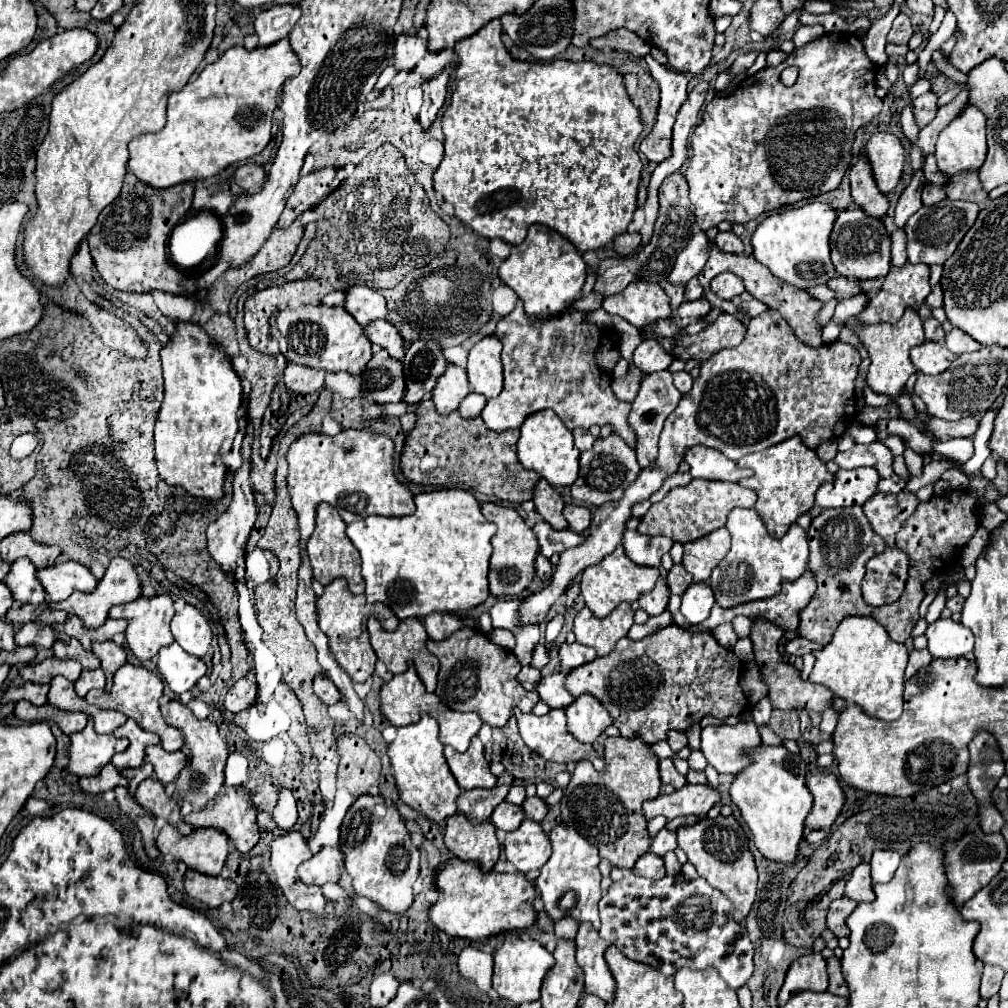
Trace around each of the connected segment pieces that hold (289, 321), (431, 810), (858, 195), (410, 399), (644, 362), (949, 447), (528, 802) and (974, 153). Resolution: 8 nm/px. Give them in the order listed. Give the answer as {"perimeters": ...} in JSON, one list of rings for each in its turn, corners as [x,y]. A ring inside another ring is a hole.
{"perimeters":[[[[304,306],[302,310],[284,310],[278,312],[272,320],[270,320],[270,332],[272,338],[280,344],[280,352],[282,356],[288,358],[288,362],[294,364],[302,364],[302,366],[310,366],[316,370],[326,370],[326,372],[348,372],[352,376],[362,374],[362,370],[366,368],[366,364],[372,358],[370,352],[370,340],[362,334],[362,326],[358,322],[354,322],[354,318],[342,308],[342,306]]],[[[422,714],[416,724],[398,728],[394,742],[388,746],[388,758],[394,768],[400,800],[440,828],[446,824],[446,818],[456,814],[456,798],[462,792],[446,766],[442,750],[444,746],[438,740],[438,724],[428,714]]],[[[860,158],[858,164],[850,170],[850,190],[852,200],[872,218],[884,218],[888,212],[888,198],[874,186],[874,178],[870,174],[870,166],[866,166],[866,160]]],[[[414,342],[404,360],[404,402],[418,404],[426,392],[430,392],[436,384],[436,378],[446,370],[446,360],[442,358],[442,350],[438,342]]],[[[642,340],[642,344],[634,350],[632,354],[632,362],[638,370],[642,372],[658,372],[658,370],[666,370],[672,364],[672,356],[658,344],[658,342],[650,342],[650,340]]],[[[956,438],[952,442],[934,442],[934,452],[964,464],[974,456],[972,438]]],[[[532,796],[532,798],[526,798],[526,800],[522,802],[522,810],[524,810],[524,816],[526,816],[526,818],[530,818],[530,820],[534,820],[534,822],[540,822],[540,820],[546,816],[548,806],[546,806],[546,802],[544,802],[542,798]]],[[[968,104],[958,118],[954,118],[940,134],[936,142],[936,162],[942,172],[954,176],[962,170],[978,170],[986,158],[986,116],[974,106]]]]}

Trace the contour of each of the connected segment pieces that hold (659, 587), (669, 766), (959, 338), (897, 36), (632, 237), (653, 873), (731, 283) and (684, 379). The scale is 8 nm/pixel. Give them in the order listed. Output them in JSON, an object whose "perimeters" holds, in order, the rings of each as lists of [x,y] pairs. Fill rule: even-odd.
{"perimeters":[[[[664,576],[658,578],[654,590],[650,592],[644,592],[640,598],[638,598],[638,604],[642,610],[646,610],[650,616],[658,616],[666,610],[668,606],[668,600],[670,600],[670,588],[668,588],[668,582]]],[[[662,758],[660,760],[660,780],[662,780],[662,784],[672,784],[674,788],[686,784],[686,778],[682,774],[678,774],[678,770],[674,768],[672,758]]],[[[954,328],[950,334],[946,334],[944,346],[946,346],[952,354],[956,354],[956,356],[958,356],[958,354],[964,354],[964,352],[976,352],[976,350],[982,348],[974,338],[970,338],[968,334],[962,334],[958,328]]],[[[898,14],[894,24],[892,24],[892,30],[888,32],[888,42],[892,42],[892,44],[908,44],[912,34],[914,34],[914,28],[912,28],[908,16]]],[[[620,234],[614,238],[614,252],[618,256],[632,256],[634,250],[640,246],[640,234]]],[[[646,852],[644,856],[638,858],[636,866],[632,868],[632,874],[658,880],[658,878],[662,878],[662,876],[666,874],[666,870],[664,870],[664,862],[662,862],[662,858],[658,858],[658,856]]],[[[718,274],[718,278],[710,282],[710,290],[722,300],[734,300],[744,292],[744,286],[742,280],[734,274]]],[[[684,370],[672,372],[672,378],[674,378],[674,386],[676,386],[682,394],[686,394],[686,392],[690,390],[690,386],[692,386],[692,376],[690,376],[688,372],[684,372]]]]}

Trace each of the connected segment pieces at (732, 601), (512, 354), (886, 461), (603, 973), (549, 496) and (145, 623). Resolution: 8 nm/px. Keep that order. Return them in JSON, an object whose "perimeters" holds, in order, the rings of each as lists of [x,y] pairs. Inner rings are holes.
{"perimeters":[[[[734,508],[728,514],[726,528],[732,534],[732,548],[712,570],[712,576],[708,580],[718,606],[732,608],[744,602],[770,598],[778,594],[782,582],[792,582],[806,572],[808,540],[806,530],[802,530],[798,524],[792,524],[786,536],[774,538],[766,532],[760,516],[752,508]]],[[[518,302],[516,308],[496,324],[494,336],[504,346],[504,388],[496,398],[488,400],[480,414],[490,430],[520,428],[526,416],[550,408],[558,414],[568,430],[588,430],[592,424],[610,424],[612,430],[634,448],[634,430],[630,430],[626,422],[630,404],[616,400],[610,388],[610,366],[620,358],[620,350],[610,330],[586,322],[584,312],[562,314],[560,318],[550,320],[534,320],[524,314],[522,302]],[[594,342],[600,342],[600,364],[596,360]]],[[[878,440],[872,444],[854,444],[852,450],[838,452],[834,462],[844,470],[852,470],[858,466],[872,466],[878,470],[880,478],[890,478],[894,474],[894,470],[892,470],[894,456],[892,456],[890,448],[886,448]]],[[[590,922],[580,924],[576,934],[576,962],[584,970],[584,992],[602,998],[604,1002],[614,1000],[616,982],[604,960],[604,952],[610,946]]],[[[542,478],[540,482],[536,482],[534,486],[534,498],[532,498],[536,512],[556,530],[568,528],[566,526],[566,518],[562,516],[562,508],[564,508],[564,500],[560,498],[560,494]]],[[[170,596],[136,598],[134,602],[122,604],[122,606],[114,606],[108,612],[108,618],[124,618],[124,620],[128,620],[126,642],[128,642],[128,648],[134,652],[134,656],[140,662],[146,662],[146,660],[154,658],[162,646],[168,646],[168,644],[174,642],[174,638],[170,634],[172,616],[174,616],[174,602],[172,602]]]]}

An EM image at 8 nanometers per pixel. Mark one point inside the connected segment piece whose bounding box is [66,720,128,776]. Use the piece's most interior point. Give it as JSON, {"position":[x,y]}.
{"position":[89,751]}

